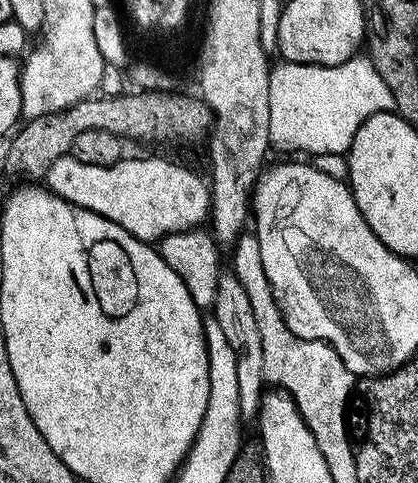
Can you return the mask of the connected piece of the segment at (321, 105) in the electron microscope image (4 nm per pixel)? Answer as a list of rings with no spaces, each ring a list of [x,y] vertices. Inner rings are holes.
[[[369,55],[353,56],[348,62],[336,66],[321,66],[318,76],[310,76],[303,82],[302,88],[294,88],[282,96],[282,105],[277,105],[270,118],[270,135],[298,136],[302,144],[310,140],[310,136],[326,136],[326,148],[330,152],[349,153],[352,142],[356,138],[356,130],[370,116],[377,112],[394,111],[392,90],[384,86],[384,78],[376,74],[376,66],[372,66]]]

